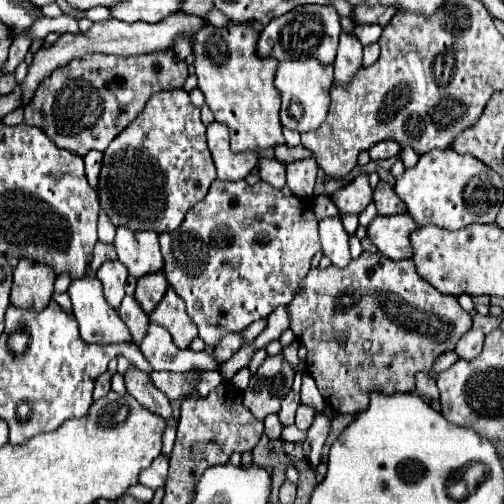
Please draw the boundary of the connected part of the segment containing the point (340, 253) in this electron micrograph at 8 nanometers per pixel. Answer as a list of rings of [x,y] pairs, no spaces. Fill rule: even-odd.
[[[340,216],[324,218],[320,222],[320,242],[322,252],[332,260],[334,266],[344,268],[350,262],[350,250],[348,250],[348,234],[342,226]]]

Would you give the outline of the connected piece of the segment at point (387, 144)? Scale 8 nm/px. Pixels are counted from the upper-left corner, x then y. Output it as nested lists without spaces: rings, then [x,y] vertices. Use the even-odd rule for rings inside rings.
[[[384,140],[384,142],[374,144],[368,152],[370,152],[370,158],[372,158],[372,160],[384,160],[384,158],[396,156],[396,154],[400,152],[400,148],[398,148],[396,142],[392,142],[392,140]]]

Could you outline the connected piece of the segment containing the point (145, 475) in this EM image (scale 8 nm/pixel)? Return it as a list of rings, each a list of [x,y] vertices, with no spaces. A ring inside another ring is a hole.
[[[158,456],[158,458],[150,464],[150,468],[146,468],[146,470],[140,472],[138,482],[140,482],[142,486],[152,488],[152,490],[156,492],[156,490],[160,490],[160,488],[166,486],[166,478],[168,478],[168,458]]]

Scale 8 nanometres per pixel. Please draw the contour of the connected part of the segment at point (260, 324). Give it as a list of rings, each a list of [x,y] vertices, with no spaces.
[[[268,318],[258,320],[258,322],[254,322],[252,326],[248,326],[248,328],[244,330],[244,340],[246,340],[246,342],[252,342],[252,340],[266,328],[266,324],[268,324]]]

